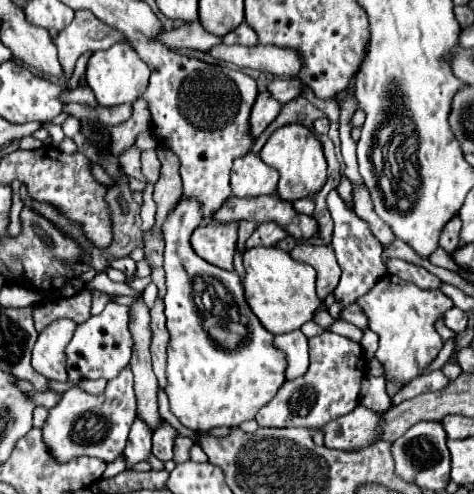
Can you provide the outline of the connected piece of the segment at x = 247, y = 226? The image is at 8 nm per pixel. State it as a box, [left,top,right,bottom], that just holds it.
[238,221,256,253]

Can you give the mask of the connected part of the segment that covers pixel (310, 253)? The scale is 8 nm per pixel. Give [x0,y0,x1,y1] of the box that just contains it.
[290,243,340,299]

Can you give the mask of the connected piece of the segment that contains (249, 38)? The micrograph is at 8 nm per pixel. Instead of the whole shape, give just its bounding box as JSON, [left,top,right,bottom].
[222,23,258,47]

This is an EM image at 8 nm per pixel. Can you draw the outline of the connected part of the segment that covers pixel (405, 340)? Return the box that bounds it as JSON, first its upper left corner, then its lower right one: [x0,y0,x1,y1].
[356,275,454,383]

